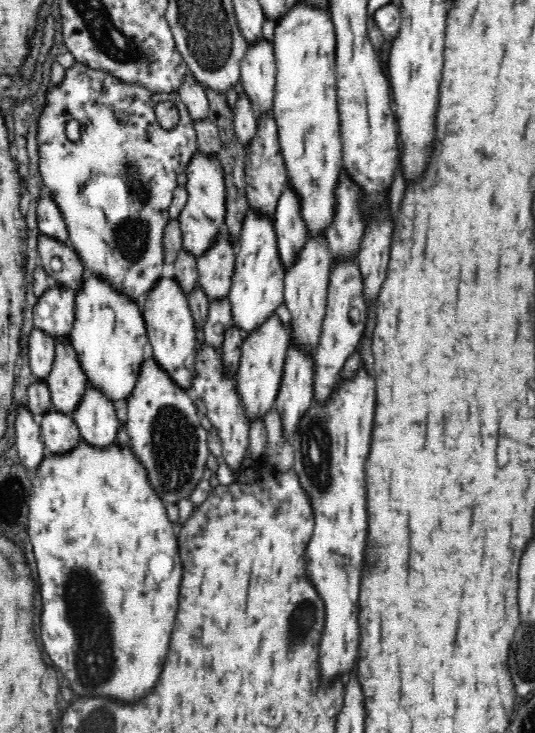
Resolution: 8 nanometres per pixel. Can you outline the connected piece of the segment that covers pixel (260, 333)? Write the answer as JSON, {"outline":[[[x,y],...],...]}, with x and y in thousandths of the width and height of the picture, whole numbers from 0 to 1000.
{"outline":[[[516,427],[507,428],[477,452],[465,453],[450,475],[450,488],[441,517],[441,533],[456,550],[456,561],[465,569],[467,581],[482,570],[492,573],[501,559],[512,555],[531,508],[540,456]]]}

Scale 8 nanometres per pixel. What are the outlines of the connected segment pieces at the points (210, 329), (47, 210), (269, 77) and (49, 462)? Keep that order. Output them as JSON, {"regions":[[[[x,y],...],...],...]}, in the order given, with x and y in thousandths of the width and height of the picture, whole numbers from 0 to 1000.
{"regions":[[[[426,405],[391,411],[389,431],[379,442],[385,469],[411,477],[421,453],[434,445],[434,416]]],[[[82,261],[71,271],[67,284],[69,307],[79,321],[131,334],[123,304],[103,273]]],[[[492,49],[465,60],[450,82],[450,115],[482,157],[508,153],[518,87],[510,60]]],[[[157,599],[133,615],[120,619],[86,618],[80,629],[60,644],[60,677],[56,677],[56,707],[52,711],[52,729],[56,742],[64,745],[67,756],[67,778],[71,778],[71,797],[75,797],[75,816],[79,816],[79,838],[75,838],[75,870],[82,879],[82,887],[97,906],[127,925],[127,936],[150,947],[150,950],[206,950],[232,958],[262,955],[273,944],[280,944],[303,917],[318,865],[325,857],[329,829],[333,829],[333,805],[340,794],[344,774],[336,764],[333,730],[325,723],[325,714],[310,703],[310,692],[299,677],[284,667],[277,656],[277,645],[269,643],[269,634],[254,626],[243,608],[221,607],[219,603],[191,613],[172,610]]]]}

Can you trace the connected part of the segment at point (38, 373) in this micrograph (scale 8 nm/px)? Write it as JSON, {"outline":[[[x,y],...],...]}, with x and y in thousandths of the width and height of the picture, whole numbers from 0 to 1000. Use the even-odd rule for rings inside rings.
{"outline":[[[64,446],[54,456],[52,465],[54,501],[60,512],[69,521],[88,517],[95,509],[97,498],[103,487],[103,464],[97,457],[75,452],[71,446]]]}

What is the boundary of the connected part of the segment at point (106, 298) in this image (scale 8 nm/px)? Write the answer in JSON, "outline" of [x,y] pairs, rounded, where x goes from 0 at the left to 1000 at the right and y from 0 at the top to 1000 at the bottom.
{"outline":[[[159,366],[157,387],[140,398],[140,432],[129,456],[157,512],[213,550],[234,544],[252,531],[258,512],[280,479],[265,416],[209,392],[198,382],[176,377]]]}

